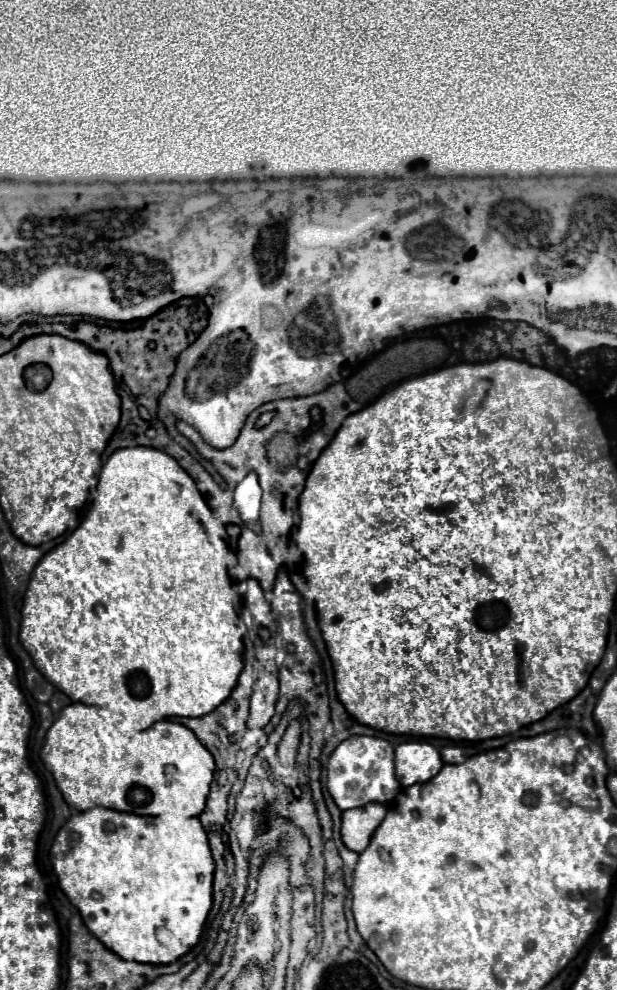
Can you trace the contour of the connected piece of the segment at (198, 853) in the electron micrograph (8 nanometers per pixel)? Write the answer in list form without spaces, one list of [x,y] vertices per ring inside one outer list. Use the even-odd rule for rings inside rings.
[[[110,808],[76,812],[54,838],[50,860],[62,890],[80,910],[88,930],[120,958],[142,964],[170,964],[198,942],[212,906],[214,876],[208,838],[198,818],[154,818]]]

